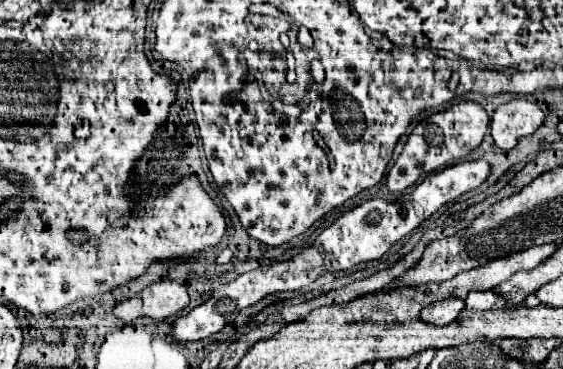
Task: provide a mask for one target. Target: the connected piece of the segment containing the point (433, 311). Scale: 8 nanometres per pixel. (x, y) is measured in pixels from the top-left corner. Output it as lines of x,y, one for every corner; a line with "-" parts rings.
447,298
433,302
421,310
421,320
433,326
447,326
457,318
457,314
463,310
465,302
461,298

